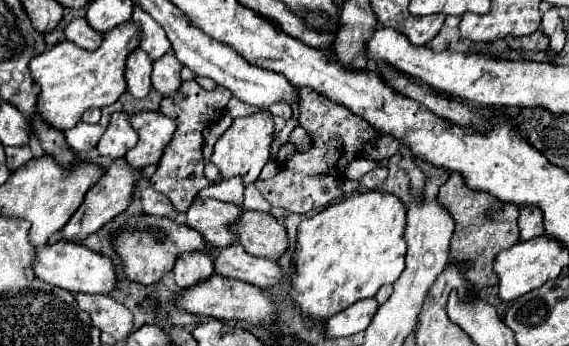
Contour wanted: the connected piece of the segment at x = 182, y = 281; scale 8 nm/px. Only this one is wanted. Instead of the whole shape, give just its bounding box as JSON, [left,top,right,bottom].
[173,252,215,290]

